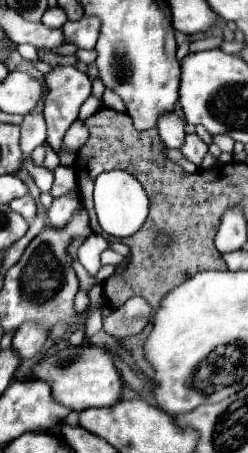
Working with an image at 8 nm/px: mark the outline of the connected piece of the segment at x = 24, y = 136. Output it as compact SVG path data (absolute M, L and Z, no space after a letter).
M27 114L21 124L21 148L25 154L31 154L39 144L45 142L45 120L41 114Z

